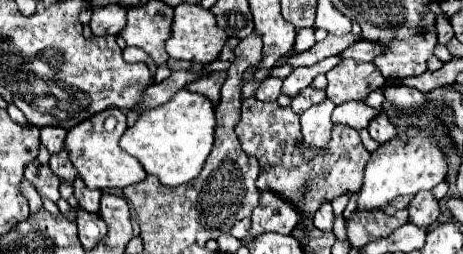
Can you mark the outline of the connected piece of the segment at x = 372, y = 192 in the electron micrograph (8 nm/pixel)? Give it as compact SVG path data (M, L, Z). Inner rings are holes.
M408 128L404 132L406 134L396 134L392 140L380 144L378 150L372 152L372 158L364 170L364 184L358 192L356 212L370 214L374 210L384 210L396 196L414 196L420 190L432 190L444 180L446 158L440 152L438 142L416 128Z

